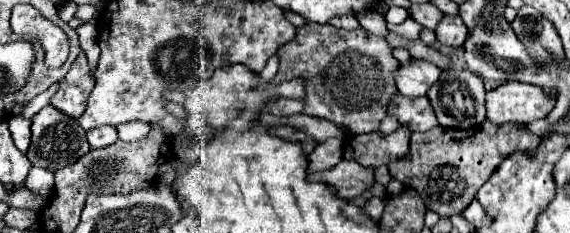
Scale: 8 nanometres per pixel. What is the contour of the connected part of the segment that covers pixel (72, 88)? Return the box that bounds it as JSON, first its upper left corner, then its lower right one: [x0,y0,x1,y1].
[51,53,95,119]

